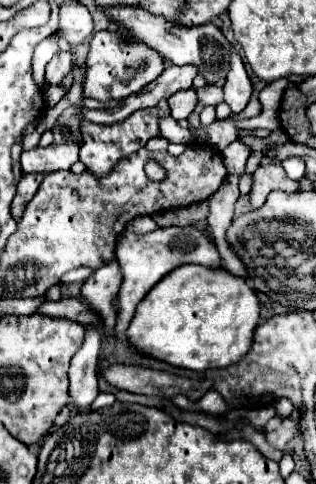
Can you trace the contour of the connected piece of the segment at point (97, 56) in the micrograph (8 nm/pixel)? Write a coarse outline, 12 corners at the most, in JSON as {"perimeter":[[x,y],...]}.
{"perimeter":[[96,32],[84,96],[122,100],[154,82],[166,58],[118,32]]}

